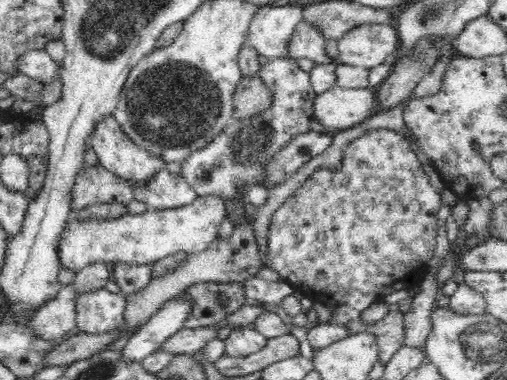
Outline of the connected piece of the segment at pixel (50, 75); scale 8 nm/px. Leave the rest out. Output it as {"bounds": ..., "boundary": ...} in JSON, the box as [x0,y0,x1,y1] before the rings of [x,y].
{"bounds":[16,50,61,85],"boundary":[[[30,50],[22,58],[18,58],[16,63],[16,74],[22,73],[43,85],[50,84],[61,76],[60,65],[45,50]]]}

